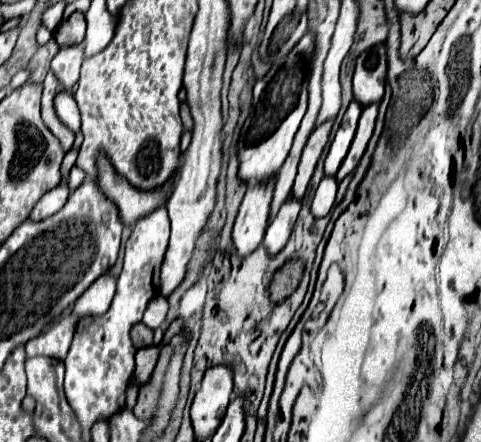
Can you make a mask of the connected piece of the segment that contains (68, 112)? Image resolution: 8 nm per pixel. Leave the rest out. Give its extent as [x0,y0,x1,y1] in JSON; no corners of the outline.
[54,90,80,134]

